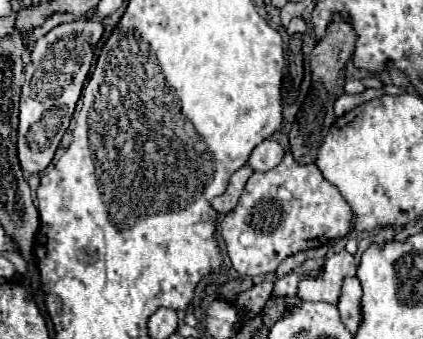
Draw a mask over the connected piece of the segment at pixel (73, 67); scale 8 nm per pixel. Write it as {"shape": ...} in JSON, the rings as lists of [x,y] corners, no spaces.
{"shape":[[[81,18],[71,24],[53,28],[49,34],[35,42],[31,62],[25,66],[25,82],[21,90],[17,154],[23,172],[39,174],[51,164],[61,136],[65,134],[73,116],[83,82],[91,68],[93,46],[99,42],[101,34],[103,26],[99,20]]]}

